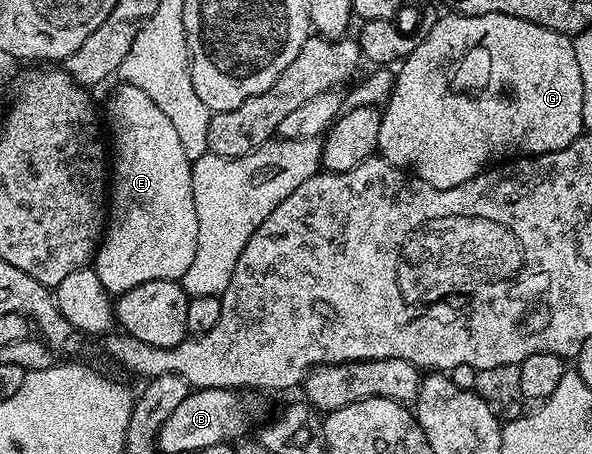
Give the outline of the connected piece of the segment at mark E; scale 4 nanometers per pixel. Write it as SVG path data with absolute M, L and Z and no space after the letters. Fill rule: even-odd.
M122 83L111 97L106 115L110 118L110 131L114 134L112 186L108 191L108 222L92 260L92 268L99 275L104 289L117 297L144 285L144 281L181 280L182 275L188 273L188 265L192 265L192 257L196 257L198 222L192 197L192 161L160 105L156 105L148 93L136 89L136 85Z

